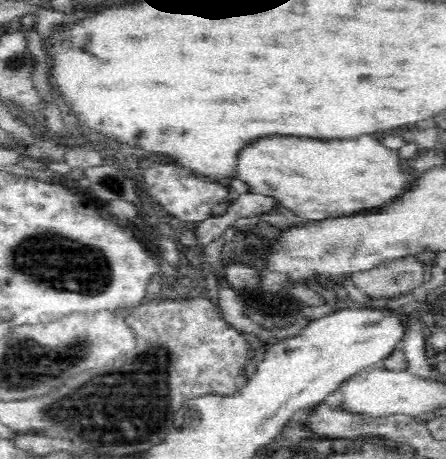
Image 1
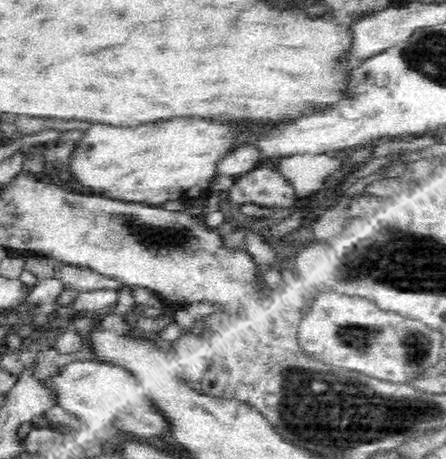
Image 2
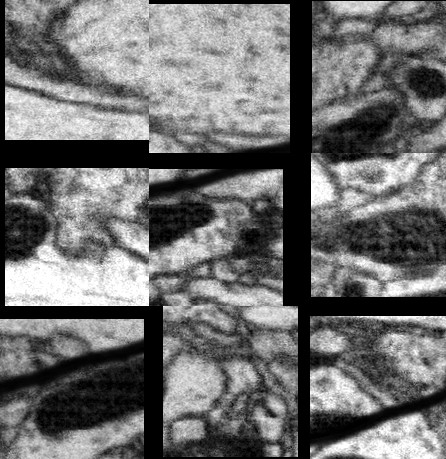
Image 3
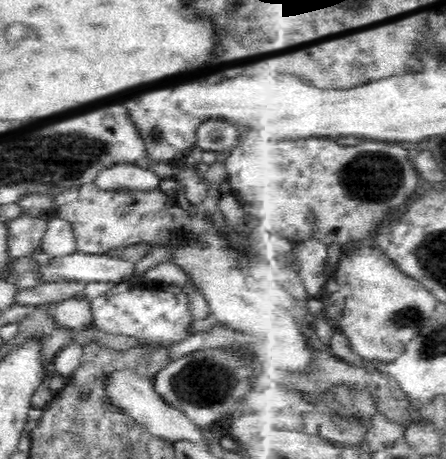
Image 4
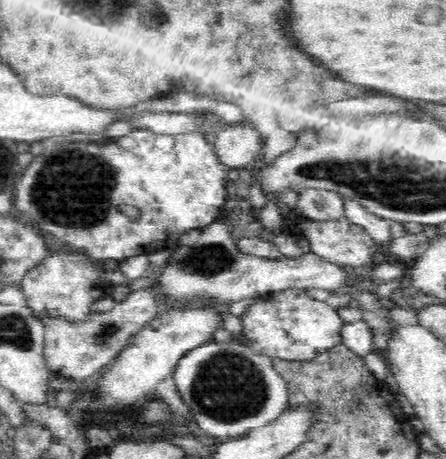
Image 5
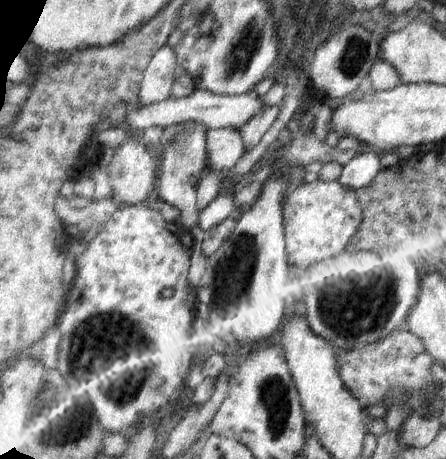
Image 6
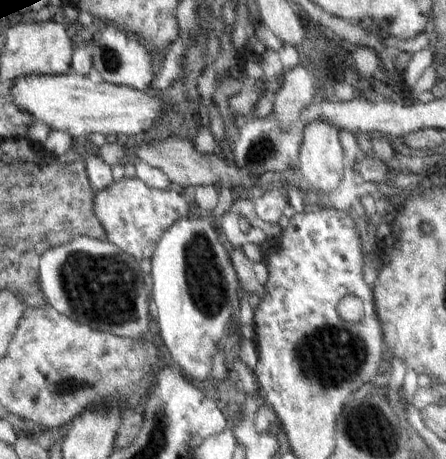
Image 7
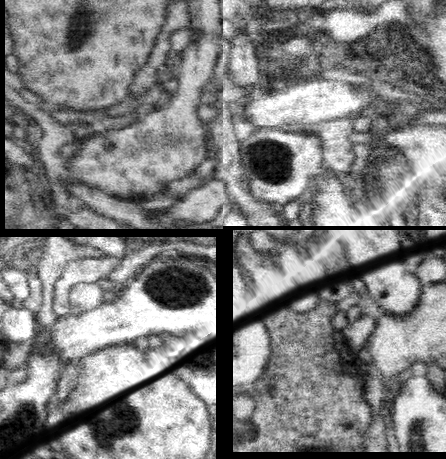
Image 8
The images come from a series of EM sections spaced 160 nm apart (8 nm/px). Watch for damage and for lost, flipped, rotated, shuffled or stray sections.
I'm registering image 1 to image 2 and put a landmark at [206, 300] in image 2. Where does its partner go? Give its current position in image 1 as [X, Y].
[244, 303]

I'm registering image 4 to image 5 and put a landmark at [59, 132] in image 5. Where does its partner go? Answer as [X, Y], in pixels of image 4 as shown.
[389, 123]

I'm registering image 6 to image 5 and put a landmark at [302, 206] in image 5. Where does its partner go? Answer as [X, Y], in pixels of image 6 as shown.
[224, 156]

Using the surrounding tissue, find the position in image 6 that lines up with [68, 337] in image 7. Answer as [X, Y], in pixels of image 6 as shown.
[373, 347]

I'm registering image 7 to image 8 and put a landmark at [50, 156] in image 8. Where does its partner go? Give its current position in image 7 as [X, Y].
[361, 367]

